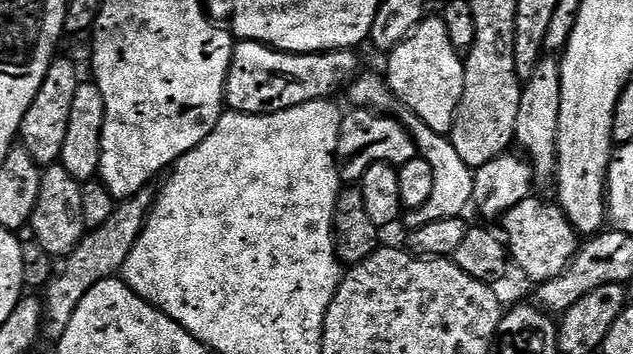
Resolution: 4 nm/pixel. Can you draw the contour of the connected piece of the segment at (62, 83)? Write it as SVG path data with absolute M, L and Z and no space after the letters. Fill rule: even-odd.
M61 57L55 58L51 62L48 73L44 77L44 81L32 101L32 105L28 105L28 113L24 113L24 121L18 130L20 145L24 149L28 149L28 153L32 153L32 161L36 161L39 167L43 169L55 166L62 158L64 137L68 134L68 117L72 117L72 100L76 97L76 89L79 82L80 76L78 76L77 69L74 68L73 61L61 59Z

